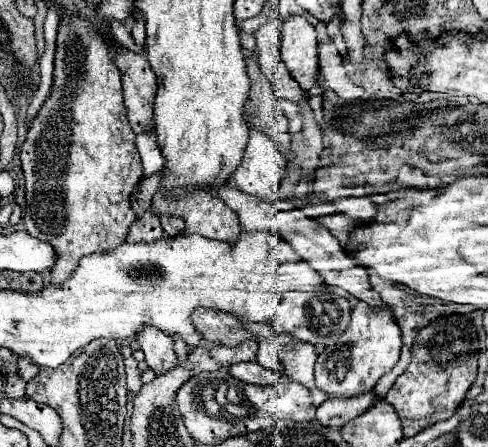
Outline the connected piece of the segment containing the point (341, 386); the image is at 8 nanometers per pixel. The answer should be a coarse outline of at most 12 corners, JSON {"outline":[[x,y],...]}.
{"outline":[[358,302],[316,360],[330,398],[366,394],[400,358],[392,312]]}

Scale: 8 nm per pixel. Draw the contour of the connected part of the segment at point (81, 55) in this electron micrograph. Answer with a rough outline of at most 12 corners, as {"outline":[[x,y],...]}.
{"outline":[[60,22],[20,148],[24,224],[64,282],[126,240],[142,178],[96,26]]}

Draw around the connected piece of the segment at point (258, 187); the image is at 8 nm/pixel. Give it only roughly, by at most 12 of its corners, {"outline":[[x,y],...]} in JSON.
{"outline":[[250,130],[236,188],[278,202],[286,162],[274,142]]}

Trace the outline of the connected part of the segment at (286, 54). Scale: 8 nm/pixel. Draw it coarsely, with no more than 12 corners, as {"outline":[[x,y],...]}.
{"outline":[[284,20],[282,60],[306,98],[318,94],[318,40]]}

